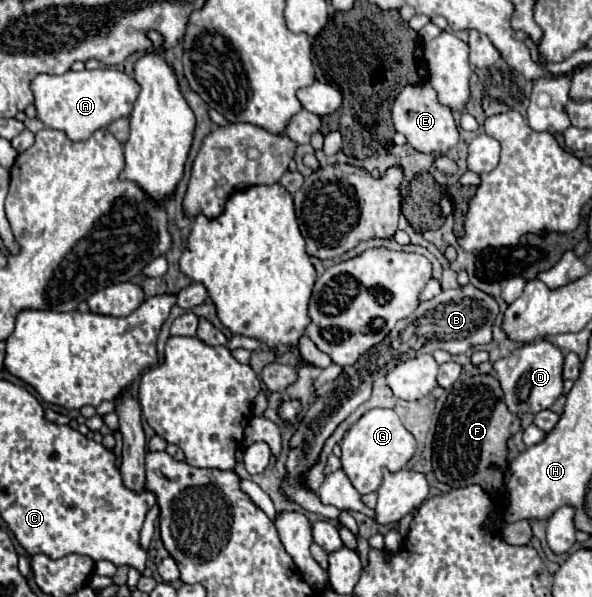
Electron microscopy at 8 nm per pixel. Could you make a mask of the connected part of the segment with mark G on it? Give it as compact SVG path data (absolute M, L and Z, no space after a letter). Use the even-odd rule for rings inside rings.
M370 409L366 411L344 435L342 443L342 469L352 481L352 485L358 489L360 495L378 491L382 483L382 471L386 467L402 469L412 459L416 451L416 439L414 435L402 425L400 417L392 409Z

